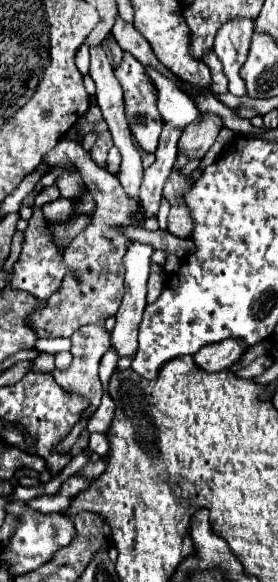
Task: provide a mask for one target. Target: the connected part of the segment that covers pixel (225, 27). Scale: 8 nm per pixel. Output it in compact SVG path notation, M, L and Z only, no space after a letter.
M231 18L225 24L221 24L221 28L215 34L213 52L223 62L223 70L229 80L229 92L235 96L245 92L243 80L239 76L239 68L247 60L253 26L255 22L251 18Z

